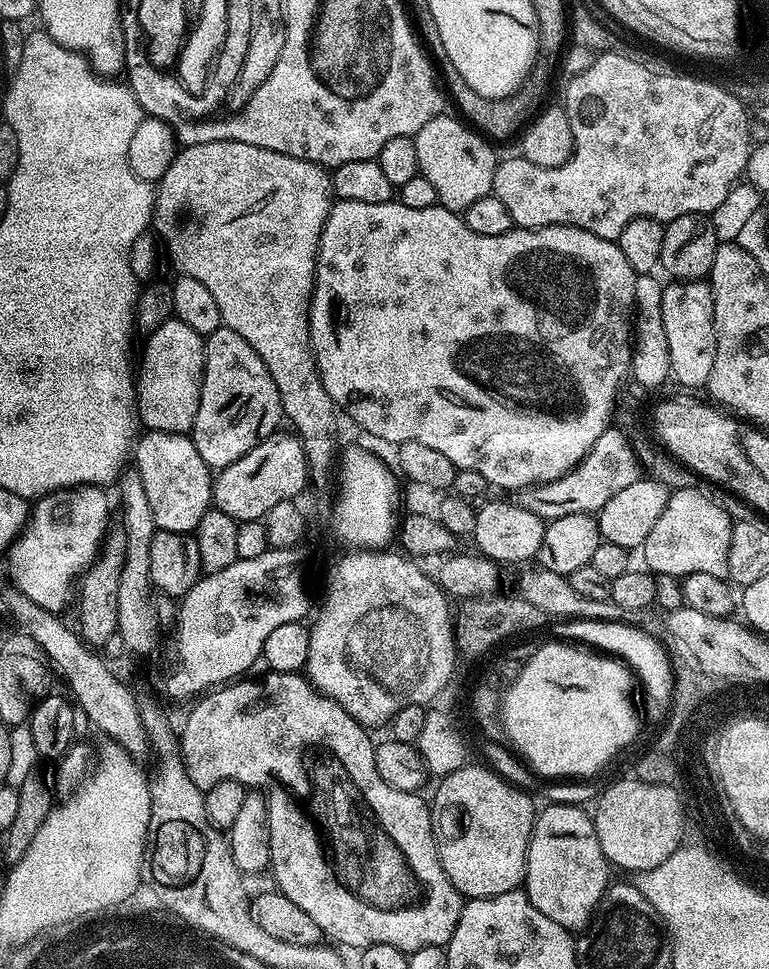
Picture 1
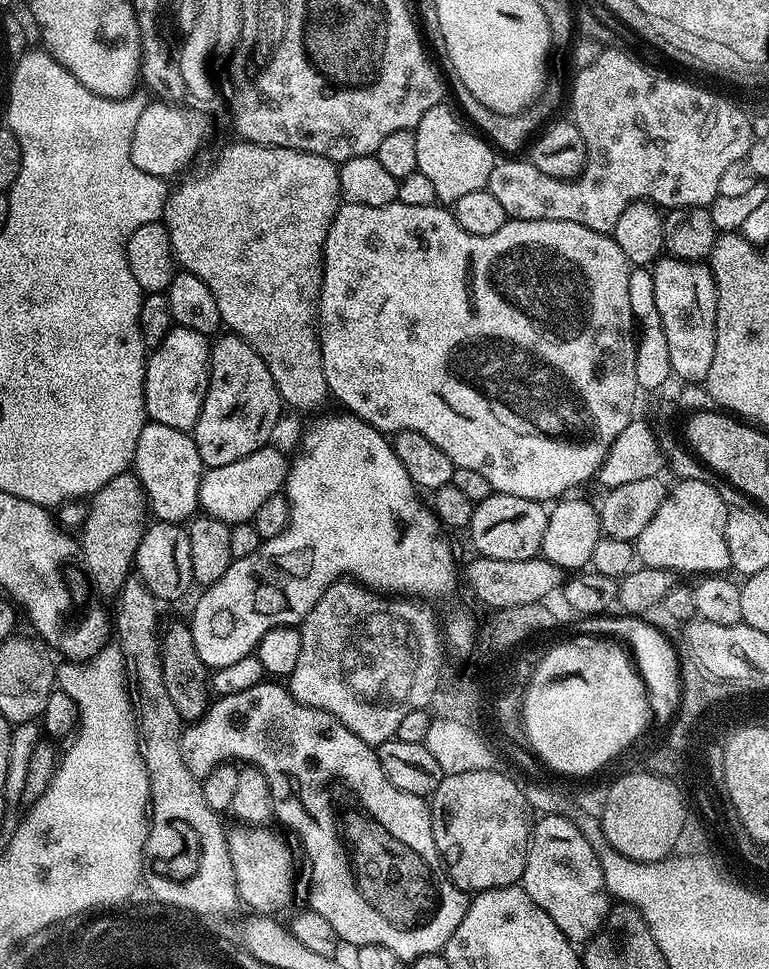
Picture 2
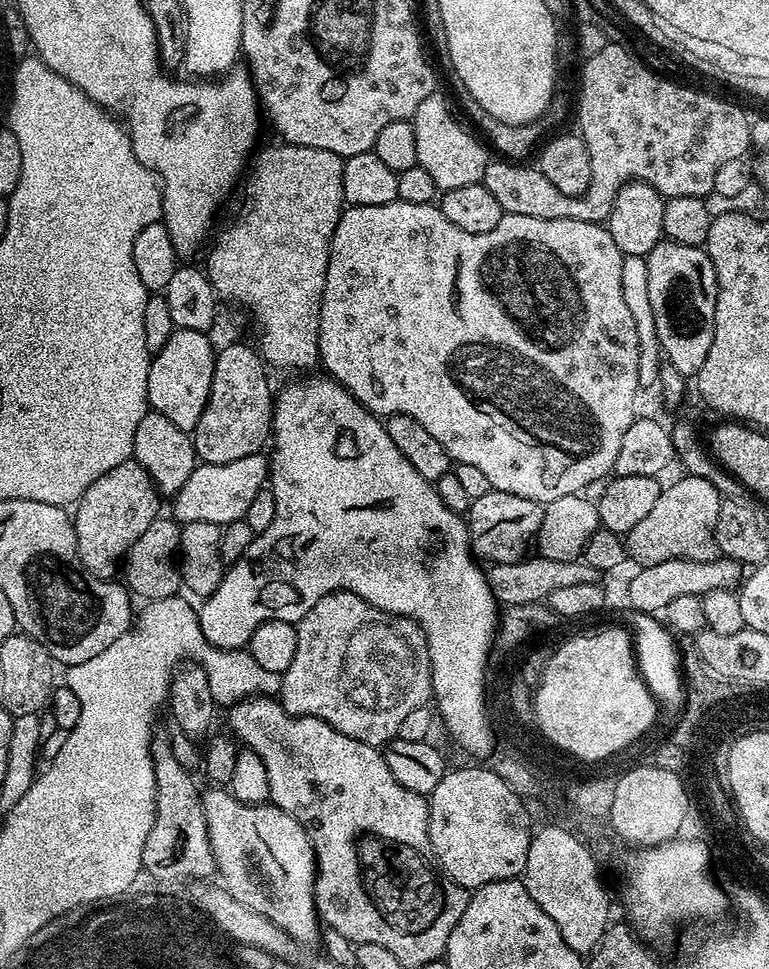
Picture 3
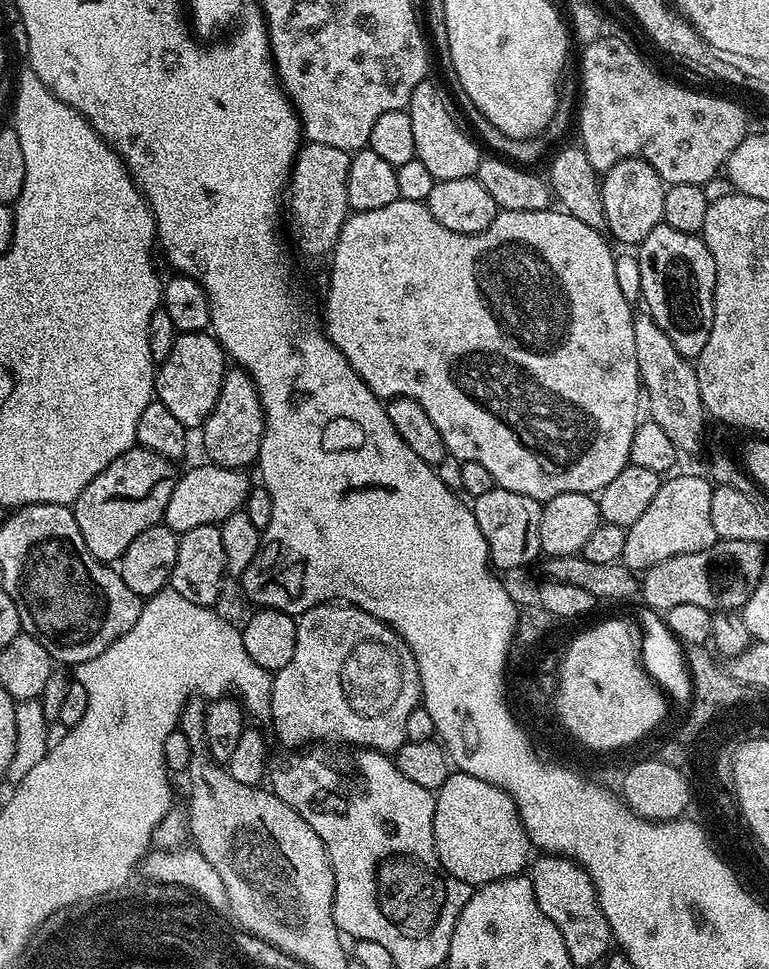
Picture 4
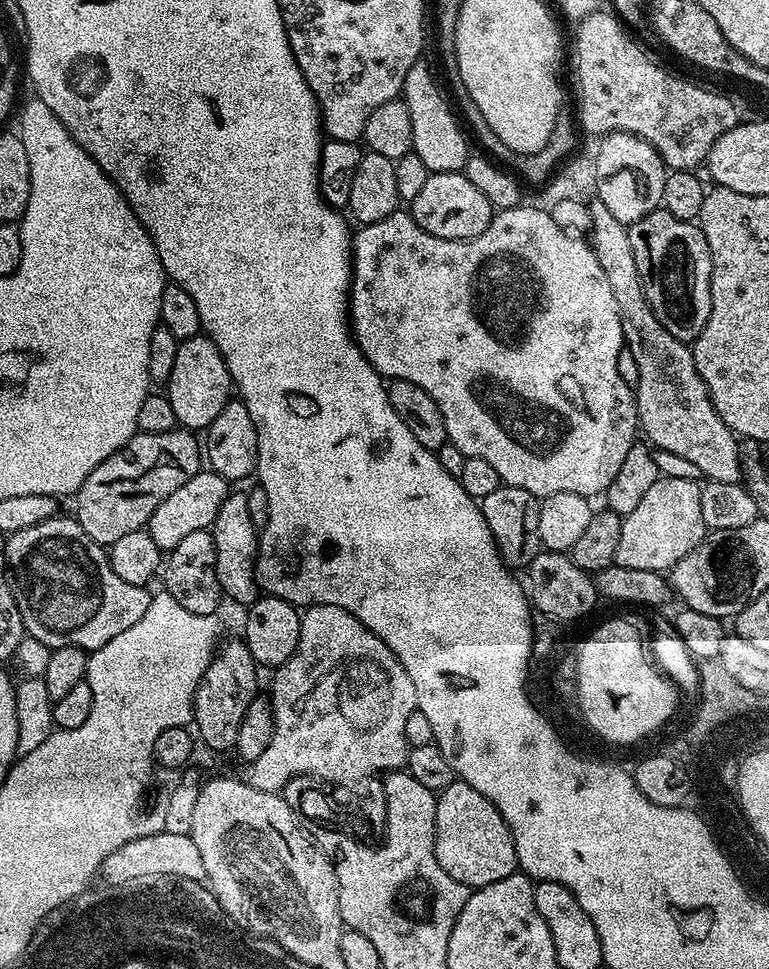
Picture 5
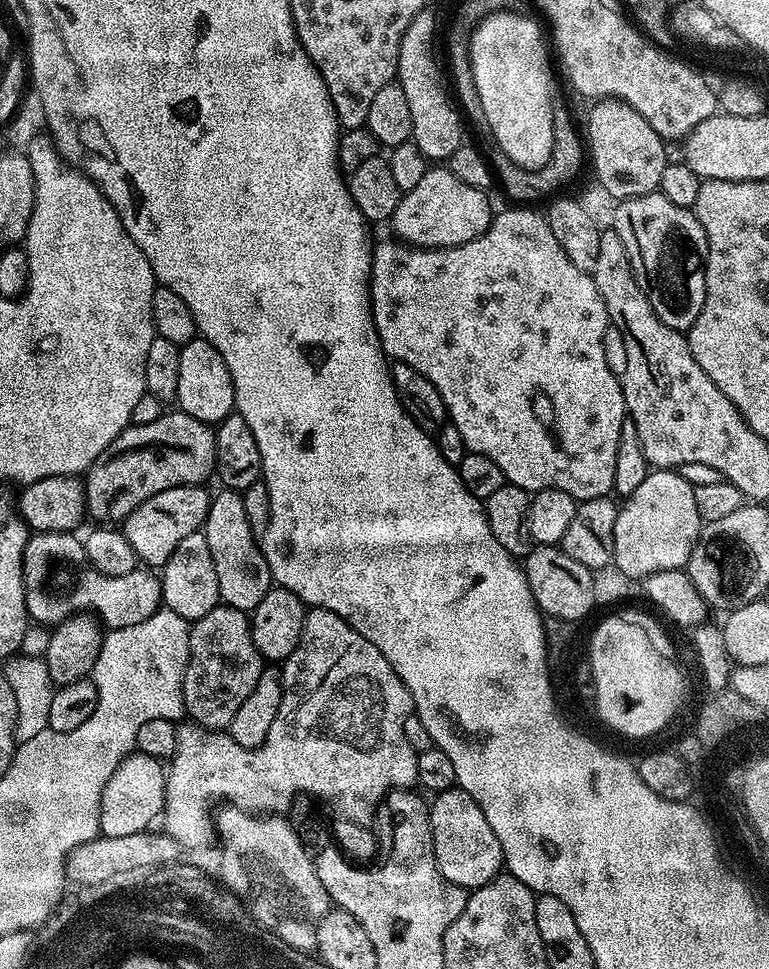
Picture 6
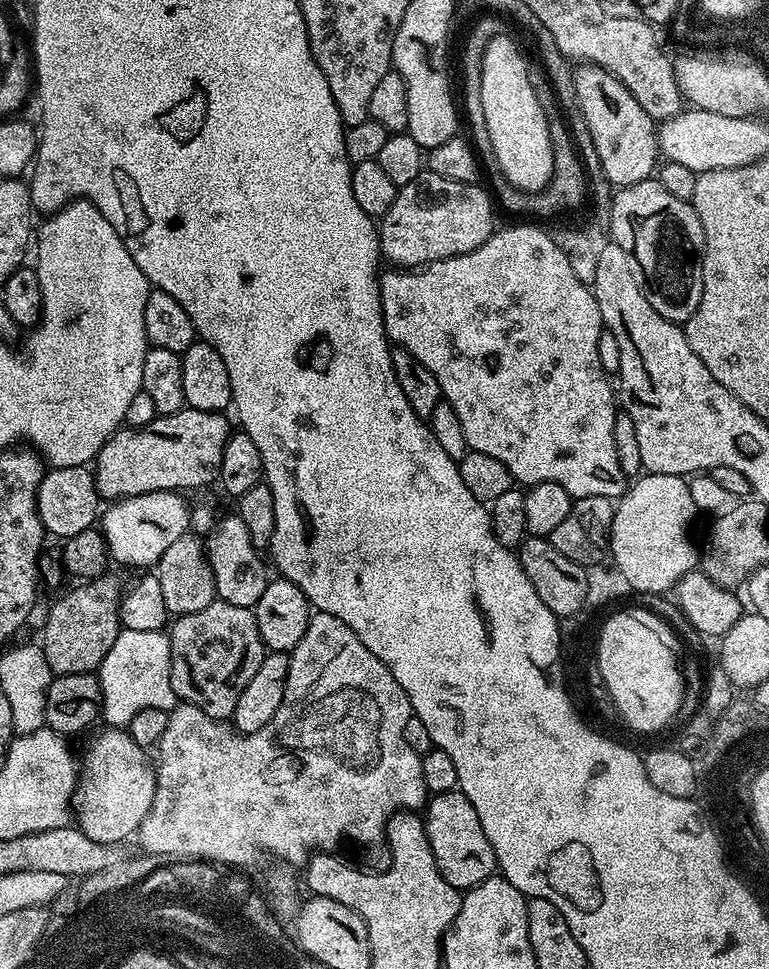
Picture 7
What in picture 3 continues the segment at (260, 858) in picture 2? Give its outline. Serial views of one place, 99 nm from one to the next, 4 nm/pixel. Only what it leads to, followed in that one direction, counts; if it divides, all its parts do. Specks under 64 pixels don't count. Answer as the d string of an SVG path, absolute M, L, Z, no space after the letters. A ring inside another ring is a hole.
M222 786L209 787L201 795L211 850L217 873L228 893L262 914L299 945L319 941L316 910L316 852L305 828L276 805L245 804Z

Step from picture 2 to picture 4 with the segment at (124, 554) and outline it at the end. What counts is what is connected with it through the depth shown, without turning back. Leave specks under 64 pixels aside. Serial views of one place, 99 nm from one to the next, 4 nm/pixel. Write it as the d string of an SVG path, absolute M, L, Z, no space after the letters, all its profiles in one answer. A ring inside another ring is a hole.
M133 446L114 458L114 462L110 462L110 466L106 466L106 470L78 494L71 510L74 522L78 522L82 542L92 557L101 562L119 561L126 546L130 546L142 530L163 521L178 479L176 467L173 461L154 450Z

